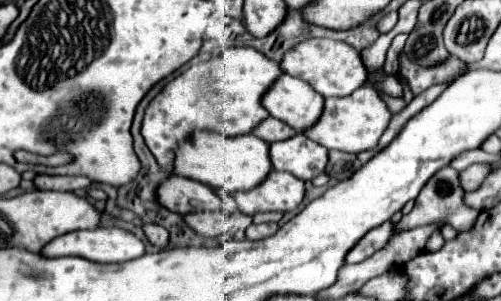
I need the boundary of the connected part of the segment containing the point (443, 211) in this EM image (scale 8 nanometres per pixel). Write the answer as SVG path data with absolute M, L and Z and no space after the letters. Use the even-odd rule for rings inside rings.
M444 167L442 171L438 171L438 175L434 175L434 179L430 179L430 183L426 183L426 187L422 187L414 209L408 215L404 215L398 223L394 223L394 233L410 231L414 227L424 227L430 223L450 223L456 231L468 231L474 225L474 219L480 211L464 203L464 193L466 191L460 185L460 171Z

